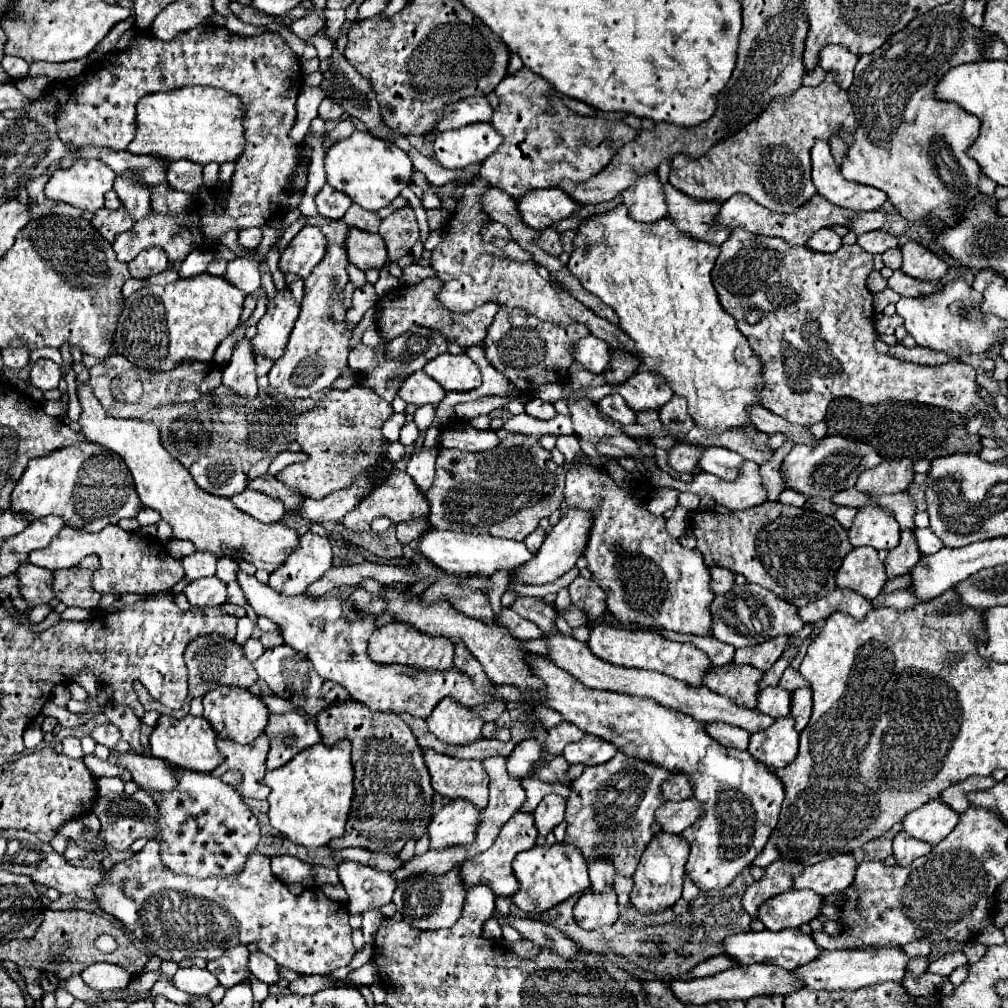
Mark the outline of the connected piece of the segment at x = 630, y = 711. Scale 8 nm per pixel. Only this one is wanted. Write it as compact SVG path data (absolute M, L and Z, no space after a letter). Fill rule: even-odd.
M530 655L528 663L534 673L544 679L548 695L542 697L538 693L528 693L528 697L524 697L510 685L496 685L494 691L498 699L542 703L558 711L564 721L576 725L584 733L602 737L622 749L628 757L650 761L656 767L680 771L688 777L692 795L704 805L698 821L682 831L682 839L690 845L686 873L700 891L728 887L736 875L756 859L778 823L784 799L782 783L774 773L770 773L760 761L754 761L748 751L720 745L706 733L702 723L686 717L684 713L662 709L662 705L644 697L586 689L582 683L574 681L570 673L556 667L542 655Z

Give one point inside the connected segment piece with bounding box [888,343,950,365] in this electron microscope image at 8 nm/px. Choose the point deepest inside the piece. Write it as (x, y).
(914, 355)

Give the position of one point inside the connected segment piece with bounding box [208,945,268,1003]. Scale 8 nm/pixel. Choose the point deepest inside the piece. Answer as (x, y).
(232, 969)

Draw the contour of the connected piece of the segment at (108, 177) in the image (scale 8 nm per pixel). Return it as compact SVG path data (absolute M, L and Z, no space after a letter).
M78 159L70 169L56 169L54 175L48 179L44 193L52 201L64 201L82 211L94 213L96 209L104 207L104 195L106 191L112 189L114 179L116 179L116 173L100 159Z

